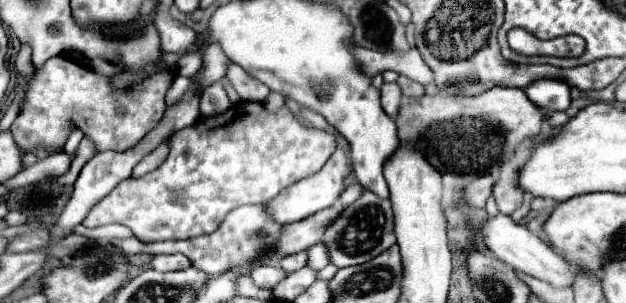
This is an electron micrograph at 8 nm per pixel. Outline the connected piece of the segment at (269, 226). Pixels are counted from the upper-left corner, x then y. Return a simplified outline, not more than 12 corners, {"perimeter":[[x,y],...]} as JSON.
{"perimeter":[[240,206],[208,236],[156,242],[218,276],[278,240],[262,206]]}

